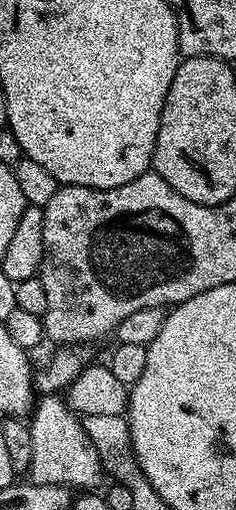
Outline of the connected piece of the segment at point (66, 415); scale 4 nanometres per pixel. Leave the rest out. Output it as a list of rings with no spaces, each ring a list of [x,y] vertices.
[[[45,394],[39,397],[32,412],[31,434],[34,438],[35,447],[32,450],[32,461],[27,470],[29,481],[36,484],[56,484],[57,486],[68,486],[74,490],[92,492],[101,489],[103,480],[106,480],[102,461],[91,438],[86,434],[81,419],[75,412],[69,409],[65,399],[61,395]]]

